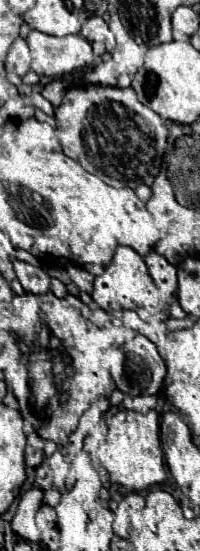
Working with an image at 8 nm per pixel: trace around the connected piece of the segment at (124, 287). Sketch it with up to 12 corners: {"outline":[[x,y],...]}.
{"outline":[[126,246],[94,280],[106,312],[152,308],[158,288]]}

